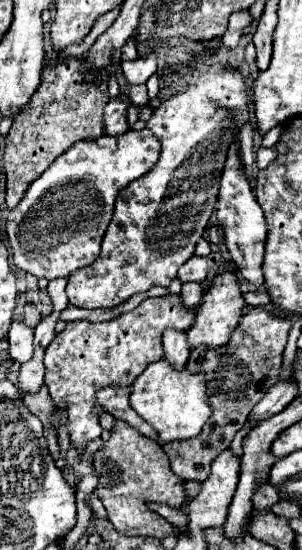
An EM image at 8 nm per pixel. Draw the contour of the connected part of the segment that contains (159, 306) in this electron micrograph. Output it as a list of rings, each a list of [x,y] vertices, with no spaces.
[[[167,294],[163,298],[147,298],[133,312],[121,314],[109,322],[69,322],[61,334],[55,336],[45,354],[45,384],[57,406],[53,424],[61,424],[61,402],[67,402],[67,428],[71,432],[71,444],[77,452],[83,452],[89,440],[101,436],[99,414],[103,412],[93,396],[105,386],[131,386],[133,380],[155,360],[163,358],[159,352],[161,334],[165,328],[185,332],[195,320],[195,310],[187,310],[181,304],[181,296]]]

